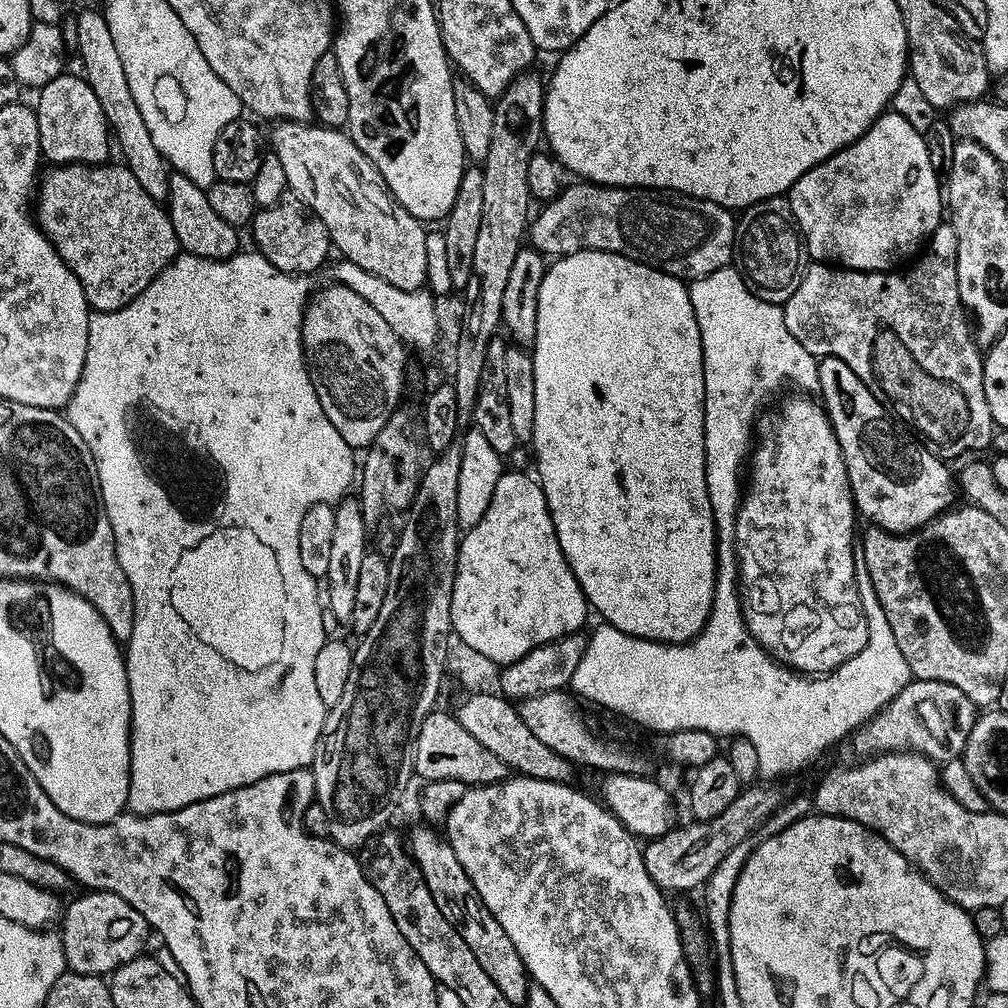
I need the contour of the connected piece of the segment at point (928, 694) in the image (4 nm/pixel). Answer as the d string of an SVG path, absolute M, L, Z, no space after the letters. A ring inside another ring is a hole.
M913 679L901 691L893 695L892 699L884 705L871 719L851 735L852 748L859 757L866 758L882 752L917 751L922 744L922 731L926 730L931 738L938 744L929 746L927 753L934 758L945 752L945 746L954 747L956 750L963 749L968 738L969 730L973 728L978 715L978 708L960 688L948 682L938 680Z

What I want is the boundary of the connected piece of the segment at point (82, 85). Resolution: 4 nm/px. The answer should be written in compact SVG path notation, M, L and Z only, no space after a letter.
M62 74L38 89L40 96L34 103L38 134L35 143L40 143L39 155L52 160L53 165L91 164L100 166L109 159L110 129L106 122L106 114L102 114L102 102L90 90L87 79L83 75L68 76Z

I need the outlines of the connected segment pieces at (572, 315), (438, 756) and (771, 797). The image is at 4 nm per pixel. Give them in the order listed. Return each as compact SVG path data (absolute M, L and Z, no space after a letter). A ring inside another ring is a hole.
M585 248L585 249L584 249L584 251L582 251L582 252L575 252L575 253L574 253L574 254L570 254L570 255L569 255L569 256L562 256L562 257L559 257L559 258L556 258L556 259L553 259L553 260L552 260L552 261L551 261L551 263L549 263L549 264L548 264L548 265L547 265L547 268L546 268L546 271L545 271L545 274L544 274L544 277L543 277L543 278L542 278L542 286L541 286L541 287L540 287L540 289L539 289L539 290L538 290L538 326L537 326L537 327L536 327L536 340L535 340L535 341L534 341L534 343L533 343L533 344L531 344L531 346L530 346L530 355L531 355L531 358L532 358L532 365L533 365L533 366L534 366L534 426L533 426L533 427L532 427L532 439L531 439L531 441L530 441L530 447L532 447L532 448L533 448L533 450L534 450L534 451L536 451L536 472L537 472L537 473L536 473L536 472L535 472L535 475L536 475L536 476L537 476L537 477L538 477L538 483L539 483L539 485L540 485L540 489L542 489L542 490L543 490L543 491L544 491L544 497L545 497L545 498L546 498L546 502L547 502L547 503L548 503L548 509L549 509L549 510L550 510L550 511L552 511L552 521L553 521L553 522L554 522L554 530L555 530L555 531L556 531L556 537L557 537L557 538L558 538L558 542L559 542L559 543L560 543L560 549L561 549L561 550L562 550L562 554L563 554L563 555L564 555L564 557L565 557L565 558L566 558L566 562L567 562L567 563L568 563L568 565L569 565L569 566L570 566L570 570L571 570L571 571L572 571L572 573L573 573L573 574L575 574L575 575L576 575L576 581L578 581L578 583L579 583L579 584L580 584L580 589L582 589L582 590L583 590L583 592L584 592L584 597L585 597L585 598L587 598L587 600L588 600L588 602L589 602L589 605L591 605L591 607L592 607L592 608L593 608L593 609L595 609L595 611L596 611L596 608L597 608L597 610L598 610L598 611L600 611L600 612L601 612L601 614L602 614L602 615L604 615L604 617L602 617L602 620L603 620L603 623L605 623L605 624L612 624L612 625L614 625L614 627L615 627L615 628L617 628L617 629L618 629L618 630L622 630L622 631L623 631L623 632L625 632L625 633L626 633L626 635L628 635L628 636L637 636L637 637L638 637L638 638L642 638L642 639L643 639L643 640L658 640L658 641L660 641L660 643L661 643L661 644L686 644L686 643L688 643L688 641L689 641L689 640L692 640L692 639L694 639L694 638L695 638L695 637L696 637L696 636L697 636L697 635L698 635L698 633L700 633L700 631L702 631L702 630L703 630L703 628L704 628L704 624L705 624L705 622L706 622L706 621L707 621L707 620L708 620L708 615L709 615L709 614L710 614L710 610L711 610L711 609L712 609L712 599L713 599L713 598L714 598L714 590L715 590L715 589L716 589L716 523L715 523L715 522L714 522L714 510L713 510L713 509L712 509L712 507L711 507L711 506L710 506L710 494L709 494L709 493L708 493L708 491L707 491L707 490L706 490L706 458L705 458L705 457L704 457L704 355L703 355L703 354L702 354L702 338L701 338L701 337L700 337L700 331L699 331L699 330L698 330L698 322L697 322L697 321L696 321L696 315L695 315L695 314L694 314L694 306L693 306L693 305L692 305L692 303L691 303L691 302L690 302L690 294L689 294L689 293L688 293L688 284L687 284L687 283L685 283L685 281L683 281L683 280L680 280L680 279L678 279L678 277L677 277L677 276L672 276L672 275L671 275L671 274L669 274L669 273L668 273L668 272L660 272L660 271L658 271L658 270L657 270L657 268L649 268L649 267L648 267L648 265L647 265L647 264L640 264L640 263L639 263L639 262L638 262L638 261L637 261L637 260L627 260L627 259L626 259L626 257L625 257L625 256L621 256L621 255L620 255L620 253L619 253L619 252L599 252L599 251L598 251L598 250L590 250L590 249L589 249L589 248Z
M439 710L429 712L417 731L414 772L417 777L421 776L424 782L456 779L467 786L498 784L506 776L501 760L494 758L494 754L474 742L474 738L470 738L470 734L462 730L455 715L448 713L447 716Z
M752 784L741 789L738 798L734 798L717 818L708 821L690 820L690 823L674 827L666 834L651 837L642 848L646 874L650 874L653 882L668 894L703 887L721 867L725 861L723 859L781 807L779 792L770 786L760 785Z

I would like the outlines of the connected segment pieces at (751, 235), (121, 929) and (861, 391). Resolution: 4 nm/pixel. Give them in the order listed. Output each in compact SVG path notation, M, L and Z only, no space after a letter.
M778 195L773 196L771 200L759 200L757 204L743 209L741 216L744 217L740 220L740 228L738 220L738 260L740 256L741 264L739 267L756 296L771 304L783 306L790 298L790 294L794 294L794 290L798 290L802 275L800 263L806 260L802 237L797 229L796 221L792 218L792 210L788 207L785 197Z
M88 890L83 893L77 900L67 901L66 907L62 912L62 919L58 924L58 935L62 942L64 951L64 962L67 971L77 972L82 975L94 975L107 977L119 964L130 962L138 958L145 951L144 943L150 937L150 925L126 898L118 898L118 894L113 892L97 892Z
M826 356L819 361L818 367L819 399L832 423L846 464L857 513L863 519L865 516L869 525L897 534L915 533L929 520L937 519L949 507L948 484L944 481L949 465L911 431L901 427L846 362L836 356Z

